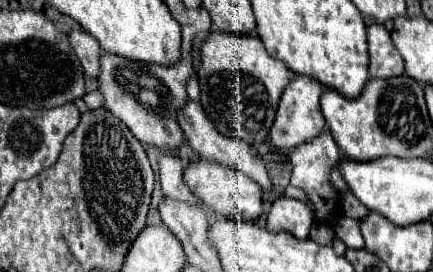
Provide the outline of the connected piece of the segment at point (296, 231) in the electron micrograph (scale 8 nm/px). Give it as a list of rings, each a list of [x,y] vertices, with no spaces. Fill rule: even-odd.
[[[281,195],[273,201],[269,213],[267,213],[267,227],[271,231],[283,229],[291,235],[297,235],[297,239],[307,239],[309,229],[313,225],[315,217],[301,201],[291,199],[287,195]]]

